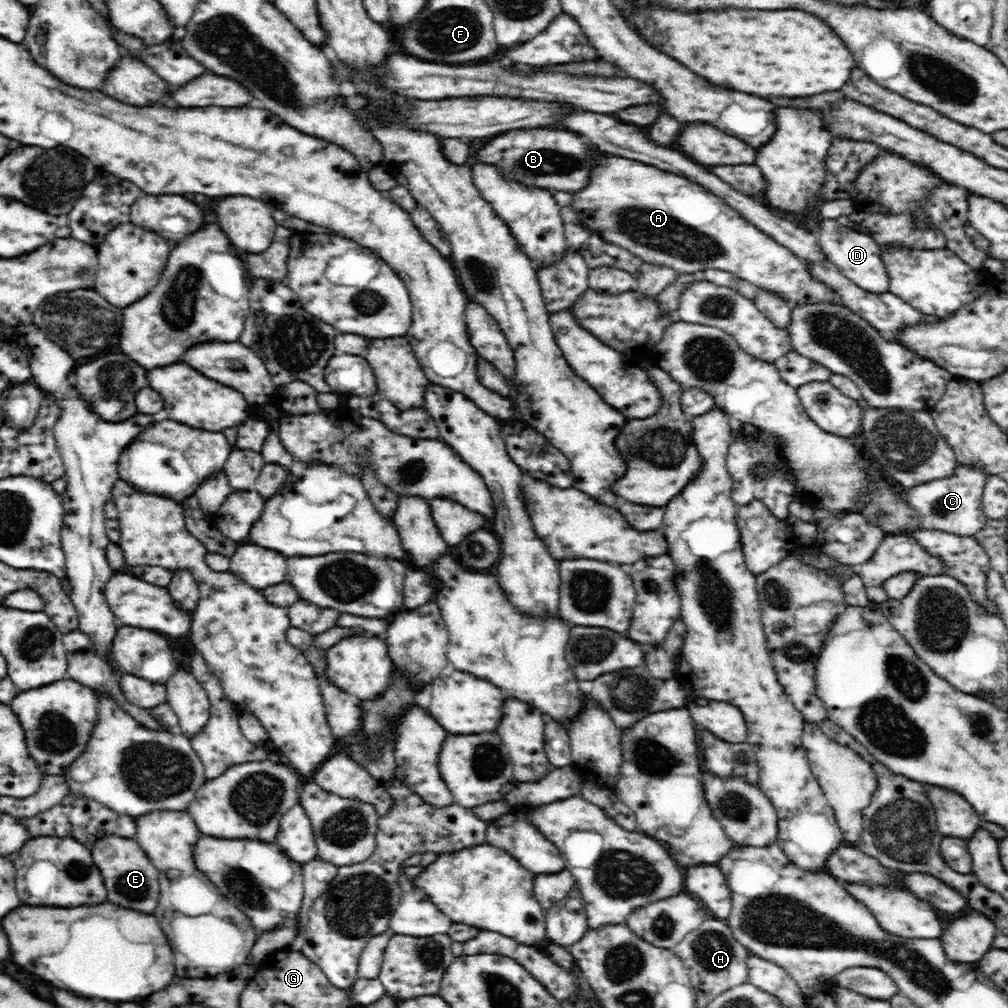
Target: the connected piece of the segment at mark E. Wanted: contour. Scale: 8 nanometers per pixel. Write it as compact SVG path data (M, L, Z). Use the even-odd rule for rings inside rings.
M106 836L98 840L90 850L94 854L93 861L104 879L108 900L114 904L122 904L124 908L132 908L146 914L150 912L152 915L159 903L158 869L154 868L140 844L130 837Z

